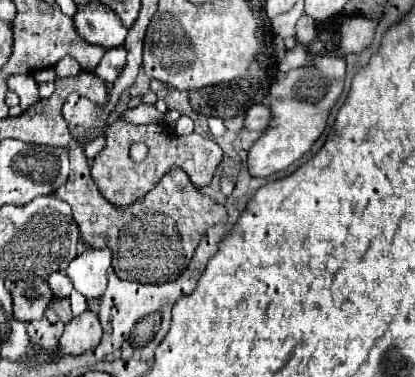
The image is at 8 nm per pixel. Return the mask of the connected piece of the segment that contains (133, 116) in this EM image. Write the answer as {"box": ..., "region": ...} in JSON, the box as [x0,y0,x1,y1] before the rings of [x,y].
{"box":[119,105,163,123],"region":[[[139,105],[135,109],[123,111],[119,119],[129,123],[159,123],[163,121],[163,113],[159,113],[155,105]]]}

